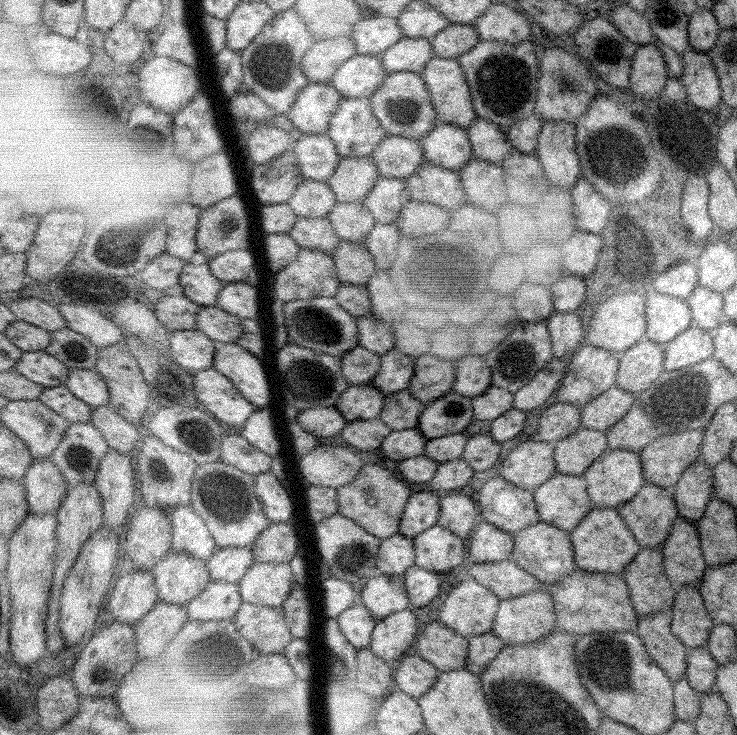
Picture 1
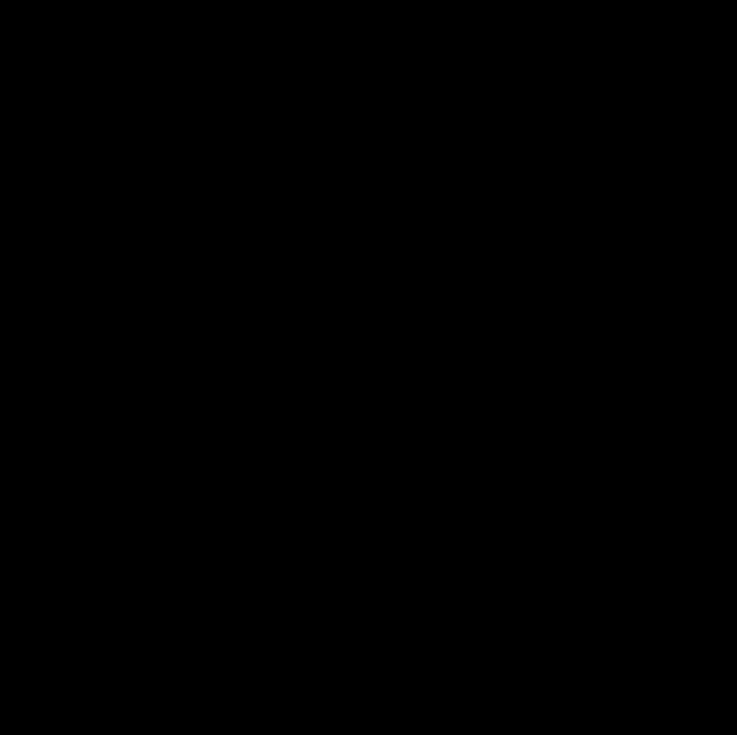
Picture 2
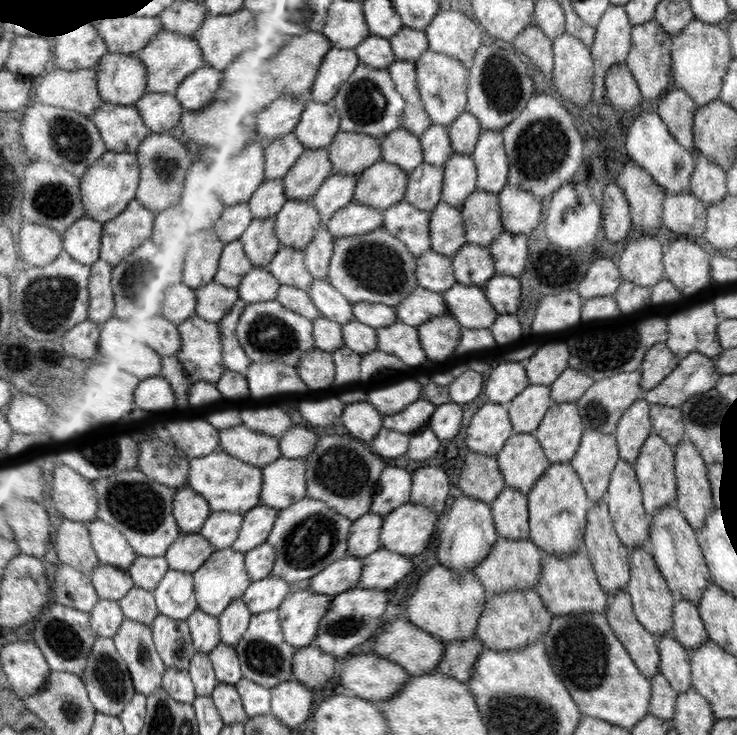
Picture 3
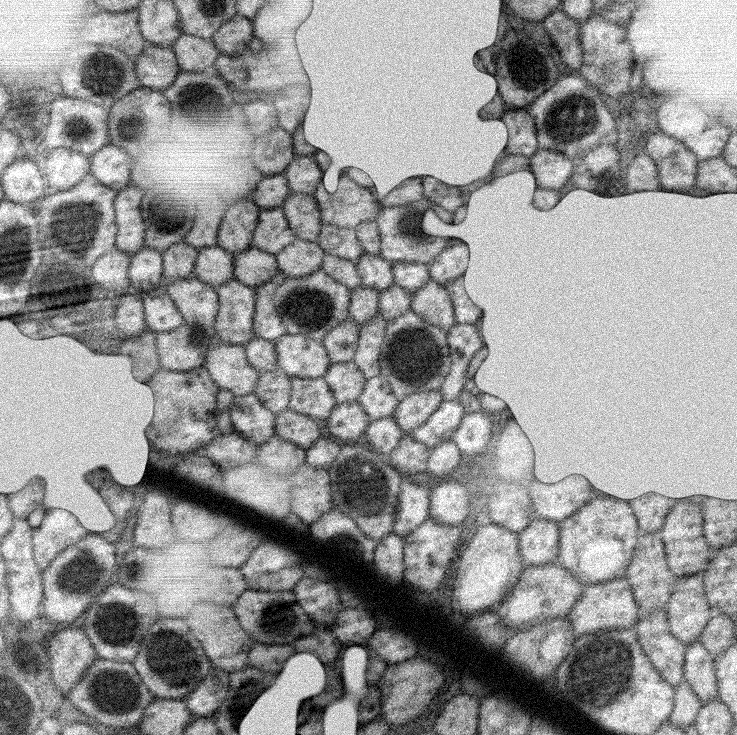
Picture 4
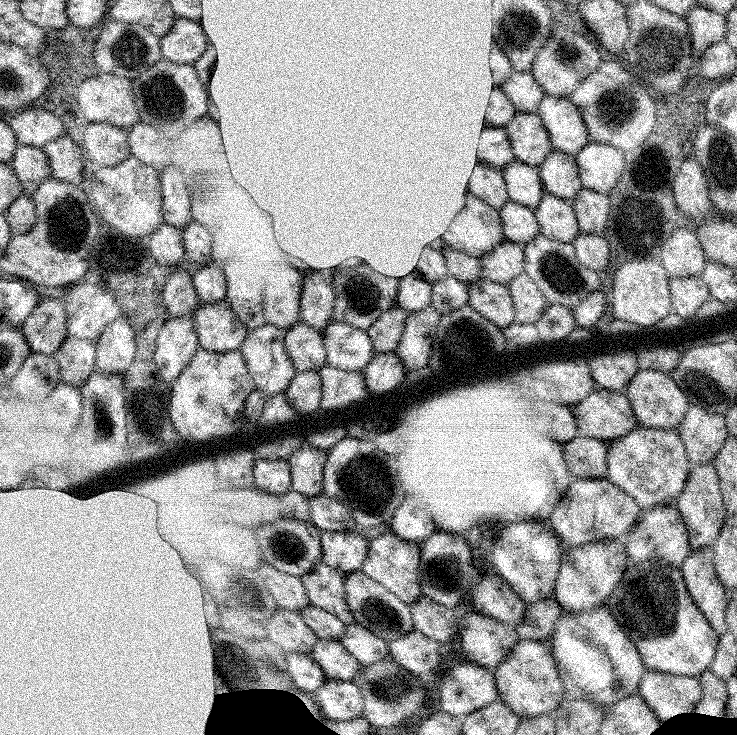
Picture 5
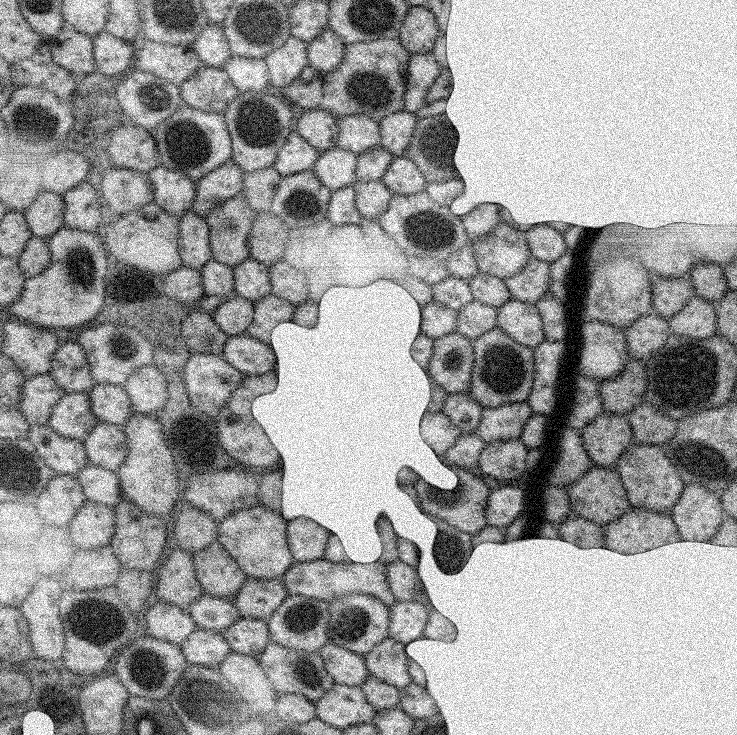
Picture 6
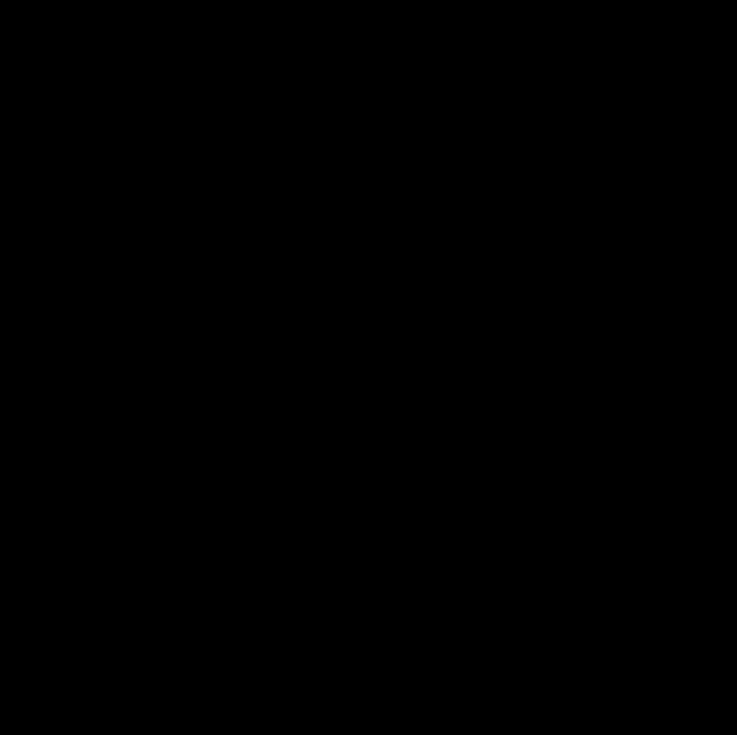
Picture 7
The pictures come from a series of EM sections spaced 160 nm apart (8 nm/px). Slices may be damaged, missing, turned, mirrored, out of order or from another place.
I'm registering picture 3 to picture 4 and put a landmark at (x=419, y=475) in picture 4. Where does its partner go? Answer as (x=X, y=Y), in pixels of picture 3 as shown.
(x=398, y=463)

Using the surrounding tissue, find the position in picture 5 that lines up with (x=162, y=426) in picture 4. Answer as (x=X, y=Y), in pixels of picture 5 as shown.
(x=192, y=411)

